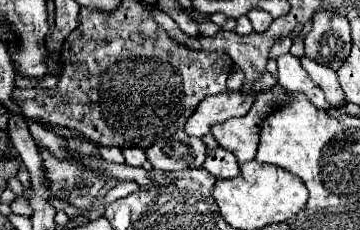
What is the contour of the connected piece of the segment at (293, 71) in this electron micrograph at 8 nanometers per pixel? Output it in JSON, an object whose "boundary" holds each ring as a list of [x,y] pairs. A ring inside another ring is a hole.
{"boundary":[[[283,54],[277,58],[277,68],[279,68],[279,84],[287,90],[287,92],[303,92],[309,96],[309,100],[325,110],[333,110],[337,106],[331,106],[325,96],[323,90],[307,76],[307,72],[303,70],[301,62],[297,56],[293,54]]]}

